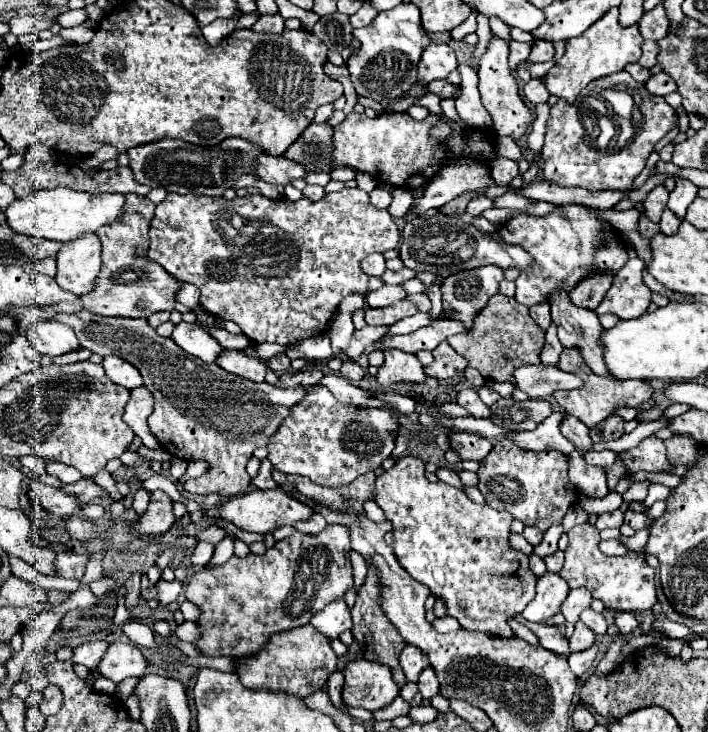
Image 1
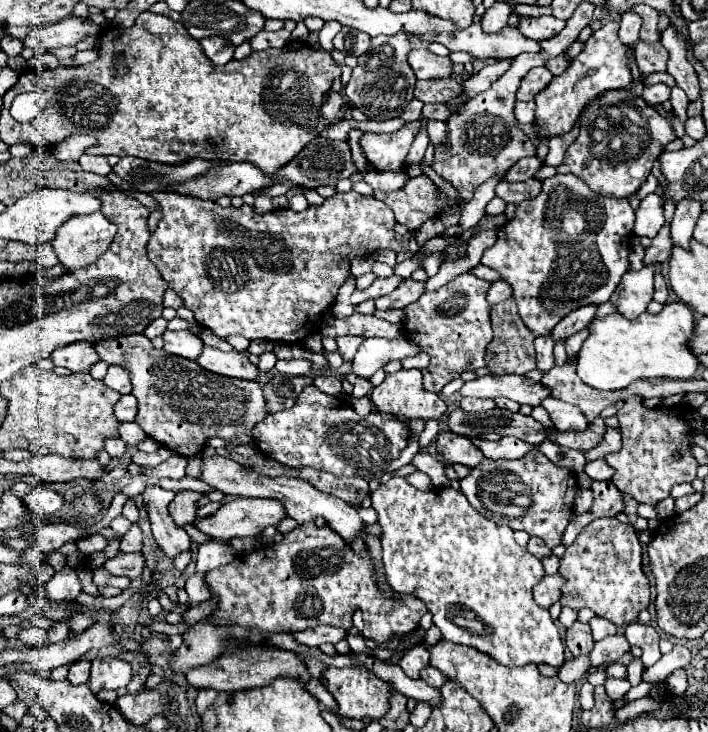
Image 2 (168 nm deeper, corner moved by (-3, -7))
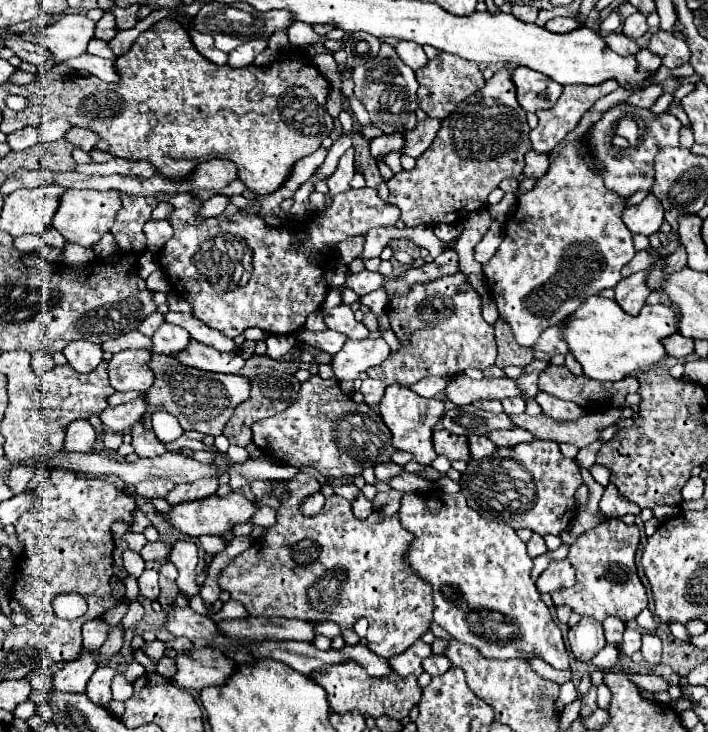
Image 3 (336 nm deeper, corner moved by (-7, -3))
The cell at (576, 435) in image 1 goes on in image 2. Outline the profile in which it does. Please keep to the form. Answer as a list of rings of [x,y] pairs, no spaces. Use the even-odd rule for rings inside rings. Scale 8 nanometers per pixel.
[[[549,396],[547,400],[543,400],[543,408],[549,412],[559,432],[569,432],[569,430],[581,432],[583,428],[587,428],[587,420],[583,412],[579,412],[579,408],[573,404],[567,404]]]

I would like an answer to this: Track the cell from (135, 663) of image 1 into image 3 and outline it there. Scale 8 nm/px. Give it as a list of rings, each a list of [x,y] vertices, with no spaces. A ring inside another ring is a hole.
[[[99,666],[99,668],[93,672],[91,680],[87,682],[87,690],[85,690],[87,698],[89,698],[93,704],[103,706],[103,708],[109,706],[109,702],[111,702],[111,678],[113,678],[115,674],[117,674],[117,670],[111,668],[111,666]]]

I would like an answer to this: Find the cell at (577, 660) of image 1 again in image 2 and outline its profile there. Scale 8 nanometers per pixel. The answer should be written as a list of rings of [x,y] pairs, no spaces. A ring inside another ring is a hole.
[[[607,636],[599,642],[595,642],[595,648],[591,650],[591,668],[603,668],[613,662],[617,662],[625,652],[629,652],[631,644],[625,640],[625,636]]]

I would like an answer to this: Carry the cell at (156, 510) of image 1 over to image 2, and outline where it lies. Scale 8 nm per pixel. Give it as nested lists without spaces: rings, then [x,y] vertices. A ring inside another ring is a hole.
[[[179,492],[173,498],[173,502],[169,504],[169,514],[171,514],[175,526],[183,528],[185,524],[193,522],[199,498],[201,498],[201,494],[197,494],[197,492]]]

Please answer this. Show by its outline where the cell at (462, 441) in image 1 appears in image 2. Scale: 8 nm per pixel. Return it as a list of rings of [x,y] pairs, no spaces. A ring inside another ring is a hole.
[[[441,432],[437,436],[437,450],[445,458],[447,464],[459,462],[469,468],[475,468],[475,464],[481,464],[481,460],[485,458],[483,452],[479,452],[479,448],[475,448],[471,438],[455,436],[453,432]]]

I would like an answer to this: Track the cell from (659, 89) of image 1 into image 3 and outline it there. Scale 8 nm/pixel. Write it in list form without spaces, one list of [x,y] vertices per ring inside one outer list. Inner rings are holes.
[[[655,84],[655,86],[649,86],[649,88],[645,88],[645,90],[637,90],[637,92],[633,92],[627,100],[625,100],[625,104],[631,104],[631,106],[639,106],[639,108],[651,108],[653,104],[655,104],[655,100],[661,96],[661,86],[659,84]]]

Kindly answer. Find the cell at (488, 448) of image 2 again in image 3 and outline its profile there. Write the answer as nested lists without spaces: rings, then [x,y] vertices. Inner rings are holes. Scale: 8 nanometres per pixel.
[[[469,434],[467,444],[469,444],[469,452],[471,452],[473,460],[481,460],[485,456],[491,456],[497,450],[497,446],[487,436],[479,436],[479,434]]]

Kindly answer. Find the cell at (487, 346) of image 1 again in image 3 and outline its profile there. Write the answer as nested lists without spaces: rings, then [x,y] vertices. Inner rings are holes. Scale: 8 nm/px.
[[[501,318],[495,324],[495,338],[497,338],[497,346],[499,346],[499,354],[497,354],[495,364],[499,368],[505,368],[505,366],[525,368],[533,360],[533,350],[519,346],[511,336],[509,326]]]

